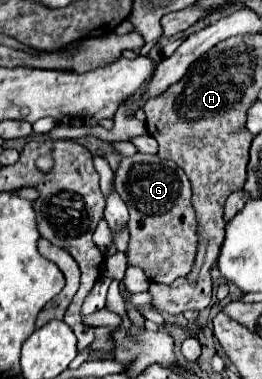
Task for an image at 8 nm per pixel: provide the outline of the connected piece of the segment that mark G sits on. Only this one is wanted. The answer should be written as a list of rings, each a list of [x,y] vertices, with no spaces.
[[[135,153],[131,157],[123,157],[117,171],[115,171],[115,187],[121,195],[121,199],[129,207],[129,245],[127,245],[127,265],[141,267],[151,281],[171,285],[177,277],[183,277],[191,271],[193,259],[195,259],[195,211],[191,205],[191,185],[183,169],[175,165],[175,161],[161,159],[159,155],[147,155],[147,153]]]

